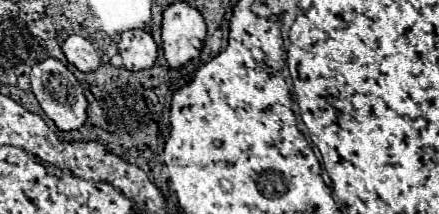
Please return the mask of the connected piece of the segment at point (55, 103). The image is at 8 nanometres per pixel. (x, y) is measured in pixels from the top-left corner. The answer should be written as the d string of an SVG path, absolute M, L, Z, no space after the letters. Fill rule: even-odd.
M47 58L39 64L35 64L35 68L29 74L31 78L31 88L35 98L39 100L43 112L55 122L55 126L61 132L71 132L71 130L79 130L85 120L87 120L87 100L83 96L83 88L77 82L77 78L73 76L71 70L67 70L65 64L61 64L55 58Z

